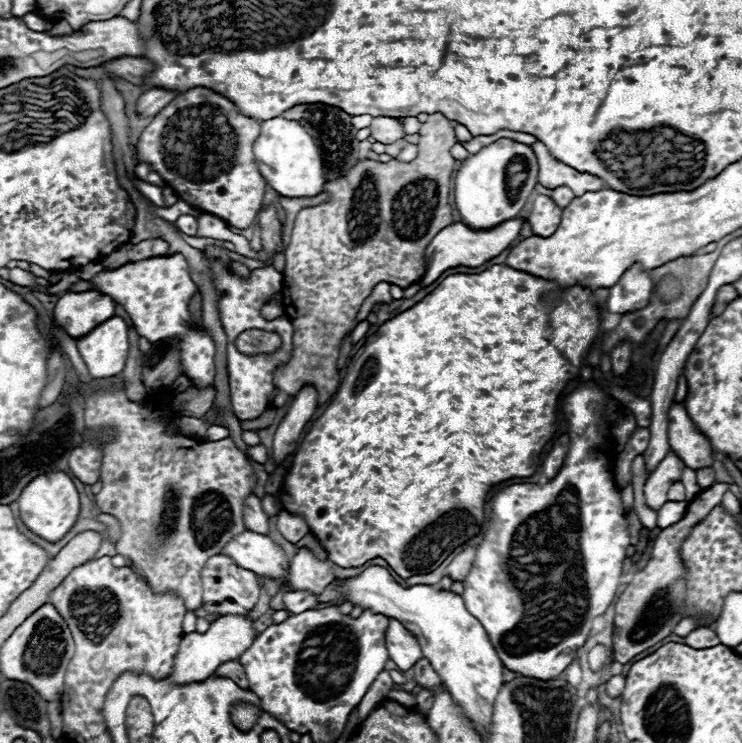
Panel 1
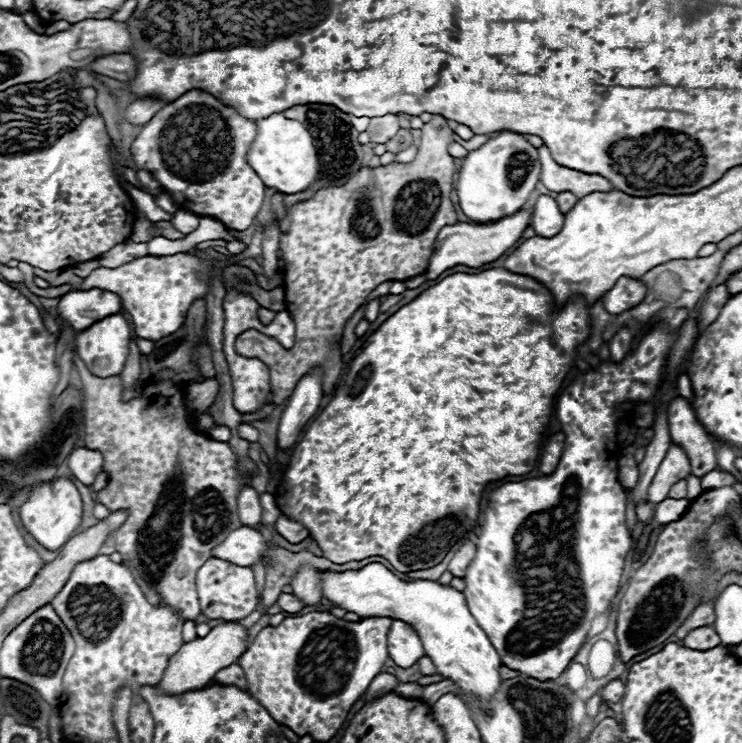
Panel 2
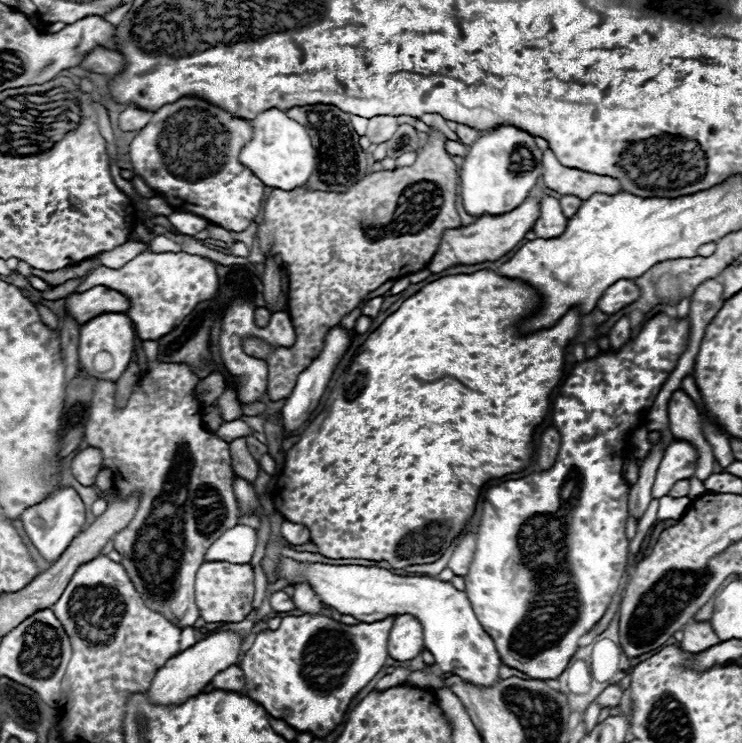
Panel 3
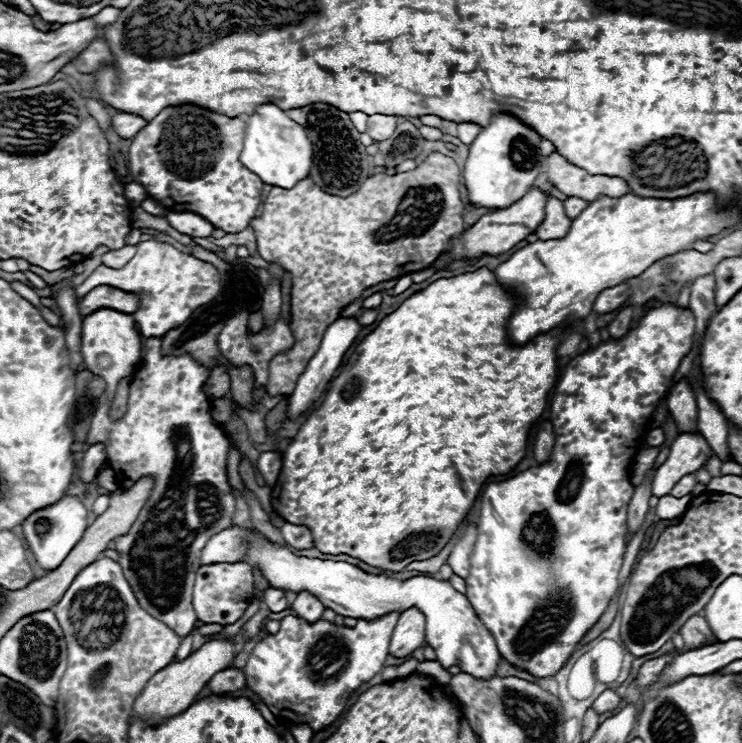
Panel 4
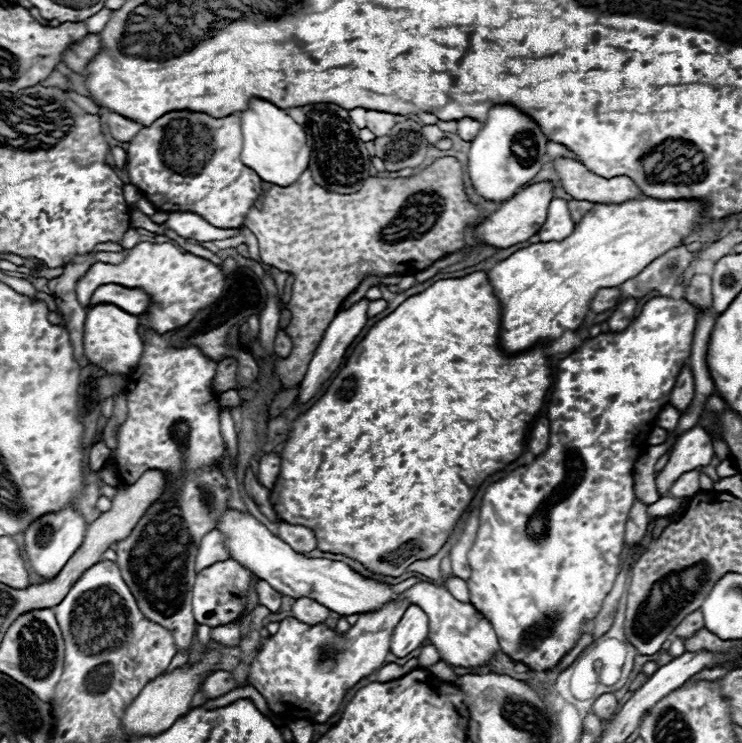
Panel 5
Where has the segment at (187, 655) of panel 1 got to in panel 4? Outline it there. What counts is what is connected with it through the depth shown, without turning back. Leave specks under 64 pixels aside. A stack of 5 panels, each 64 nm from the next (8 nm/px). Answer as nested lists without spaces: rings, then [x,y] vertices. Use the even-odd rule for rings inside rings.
[[[218,636],[208,642],[204,642],[196,652],[192,652],[188,658],[180,662],[170,662],[166,668],[156,672],[146,688],[140,692],[140,696],[134,702],[134,712],[132,716],[142,716],[142,718],[154,718],[156,722],[168,716],[174,716],[182,710],[186,710],[194,698],[200,694],[200,690],[206,686],[206,682],[220,670],[228,668],[234,660],[234,642],[230,638]]]

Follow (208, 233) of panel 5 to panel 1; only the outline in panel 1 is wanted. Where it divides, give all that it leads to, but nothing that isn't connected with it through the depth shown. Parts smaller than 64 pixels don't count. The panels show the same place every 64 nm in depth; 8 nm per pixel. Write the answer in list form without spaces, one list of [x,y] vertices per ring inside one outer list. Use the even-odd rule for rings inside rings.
[[[186,214],[186,216],[180,216],[174,226],[182,232],[182,234],[188,234],[188,236],[196,236],[198,234],[198,218]]]

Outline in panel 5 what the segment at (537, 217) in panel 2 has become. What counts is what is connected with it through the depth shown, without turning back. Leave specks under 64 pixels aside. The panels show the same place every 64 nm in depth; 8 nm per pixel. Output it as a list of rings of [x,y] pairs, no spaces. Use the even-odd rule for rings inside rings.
[[[552,198],[550,206],[548,206],[548,216],[546,222],[542,224],[542,228],[538,230],[538,236],[542,242],[550,242],[550,240],[564,240],[566,236],[570,236],[574,230],[574,222],[570,218],[568,212],[568,204],[562,198]]]

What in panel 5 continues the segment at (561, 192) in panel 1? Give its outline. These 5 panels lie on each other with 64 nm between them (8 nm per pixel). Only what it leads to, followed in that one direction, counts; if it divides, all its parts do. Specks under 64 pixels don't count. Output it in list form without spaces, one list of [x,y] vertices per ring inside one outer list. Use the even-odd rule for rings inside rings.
[[[568,200],[568,210],[570,210],[570,216],[574,222],[578,222],[594,204],[592,202],[586,202],[586,200]]]

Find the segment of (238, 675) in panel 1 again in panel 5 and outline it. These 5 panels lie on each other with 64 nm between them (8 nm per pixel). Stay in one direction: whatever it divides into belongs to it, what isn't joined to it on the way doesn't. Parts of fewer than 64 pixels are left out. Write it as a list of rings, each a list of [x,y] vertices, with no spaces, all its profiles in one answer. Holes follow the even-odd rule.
[[[224,670],[210,674],[206,678],[206,682],[202,684],[202,690],[208,698],[218,698],[218,696],[223,696],[234,688],[236,688],[236,678],[232,676],[232,672],[224,672]]]

